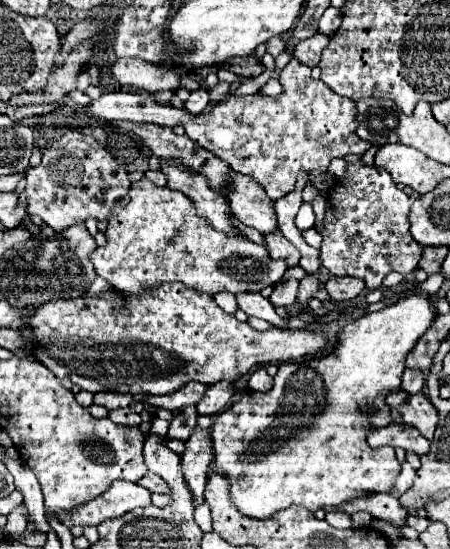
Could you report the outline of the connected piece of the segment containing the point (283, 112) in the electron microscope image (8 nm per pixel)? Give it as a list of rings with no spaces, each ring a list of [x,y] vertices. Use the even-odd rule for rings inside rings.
[[[292,58],[280,70],[280,82],[284,86],[280,96],[230,96],[210,112],[196,116],[184,108],[158,104],[148,92],[104,92],[98,100],[84,106],[84,114],[98,120],[150,122],[168,128],[182,126],[196,144],[228,162],[232,170],[258,180],[268,198],[278,200],[296,188],[300,172],[306,172],[310,182],[310,174],[328,172],[334,158],[344,158],[346,154],[362,156],[372,146],[356,134],[356,102],[334,94],[322,80],[314,80],[308,66]]]

